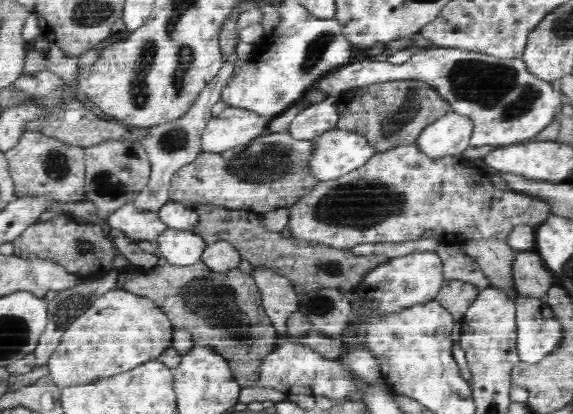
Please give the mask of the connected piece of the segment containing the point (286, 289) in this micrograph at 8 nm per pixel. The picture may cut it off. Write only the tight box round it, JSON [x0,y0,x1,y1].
[248,268,300,344]

